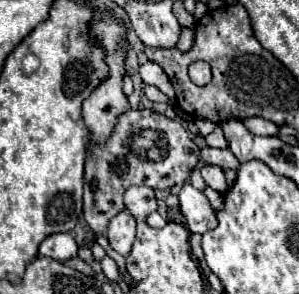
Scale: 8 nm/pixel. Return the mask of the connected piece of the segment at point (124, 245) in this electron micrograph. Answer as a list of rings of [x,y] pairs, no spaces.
[[[127,210],[119,212],[119,216],[109,222],[107,238],[109,246],[121,256],[127,256],[131,252],[131,246],[135,242],[135,220]]]

